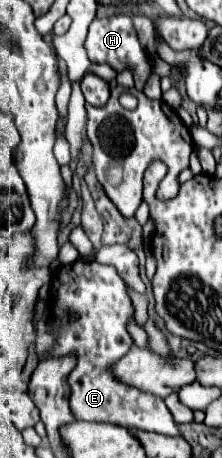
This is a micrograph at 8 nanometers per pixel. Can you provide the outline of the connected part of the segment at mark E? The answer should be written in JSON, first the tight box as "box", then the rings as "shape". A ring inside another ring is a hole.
{"box":[41,260,181,436],"shape":[[[77,260],[53,270],[49,310],[55,318],[55,344],[41,358],[49,360],[75,354],[77,364],[71,370],[67,382],[71,386],[69,406],[77,420],[107,422],[123,428],[157,432],[163,436],[181,436],[179,426],[173,420],[163,398],[149,396],[147,392],[141,392],[139,388],[117,380],[111,372],[113,364],[121,360],[133,346],[127,324],[135,312],[127,284],[113,266]],[[69,316],[77,318],[71,320]]]}

